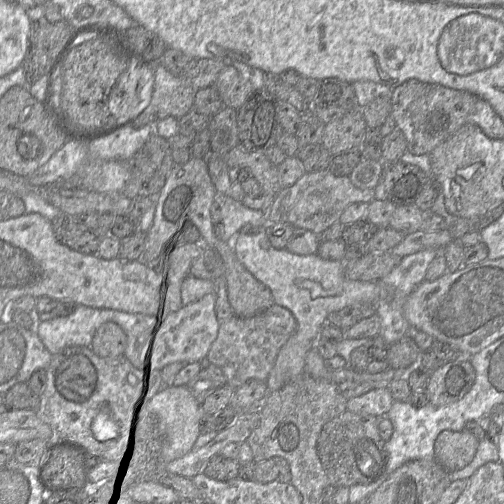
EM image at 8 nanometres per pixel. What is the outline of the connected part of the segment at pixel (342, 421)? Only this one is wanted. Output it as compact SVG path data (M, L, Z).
M344 411L323 427L317 452L331 486L368 485L387 479L384 477L388 463L386 442L380 435L379 418L375 416Z

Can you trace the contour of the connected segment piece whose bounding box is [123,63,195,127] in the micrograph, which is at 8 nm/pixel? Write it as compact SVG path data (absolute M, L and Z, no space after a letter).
M160 63L152 64L154 74L153 92L147 106L139 103L135 114L126 120L123 127L132 124L135 127L152 125L164 119L180 119L193 108L195 89L183 77L166 69Z

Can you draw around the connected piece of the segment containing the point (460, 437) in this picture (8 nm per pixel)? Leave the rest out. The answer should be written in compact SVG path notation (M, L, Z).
M442 431L435 442L436 461L448 472L463 470L475 458L479 443L468 431Z

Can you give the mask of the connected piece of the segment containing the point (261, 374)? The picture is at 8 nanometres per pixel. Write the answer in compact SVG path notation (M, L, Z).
M276 304L267 312L250 319L233 317L220 324L218 337L207 359L200 363L199 372L208 365L216 366L225 374L228 385L234 389L252 381L266 381L281 348L296 328L297 322L292 313Z

